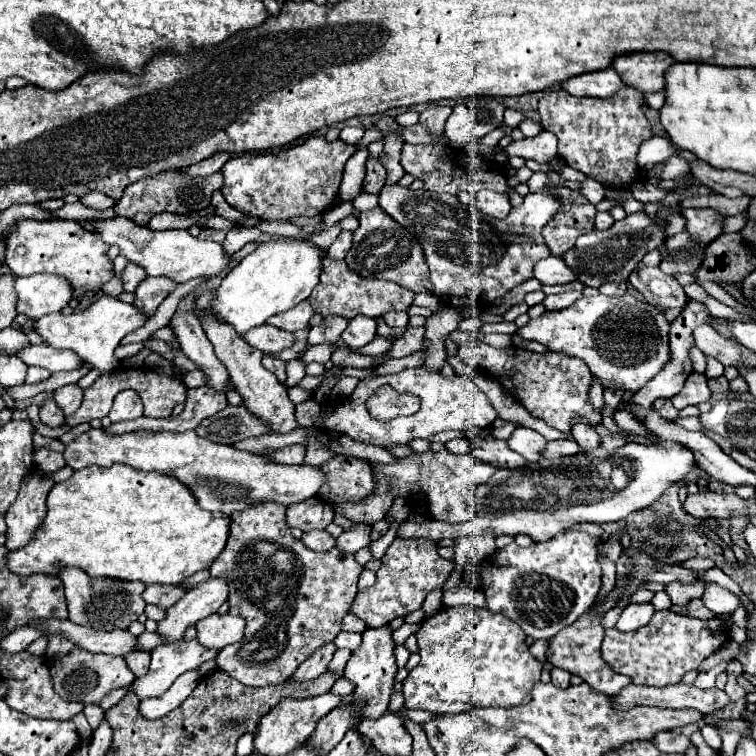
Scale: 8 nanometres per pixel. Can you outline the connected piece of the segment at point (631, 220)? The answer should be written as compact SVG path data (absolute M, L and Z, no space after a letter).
M635 212L615 222L609 230L595 230L577 238L577 244L563 256L567 266L585 286L599 288L605 282L625 282L639 260L665 242L665 228L659 226L647 212Z

